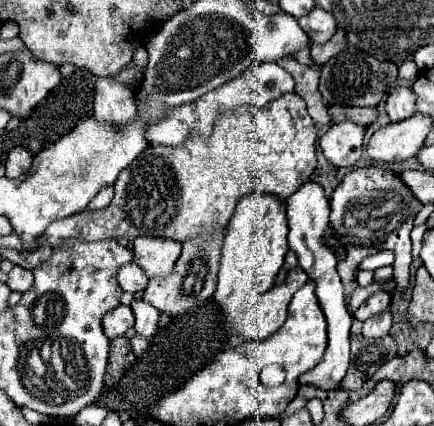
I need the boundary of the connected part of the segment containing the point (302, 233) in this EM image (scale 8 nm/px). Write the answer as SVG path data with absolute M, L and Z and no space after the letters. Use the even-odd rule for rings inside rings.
M308 180L304 182L288 200L286 200L286 208L288 208L288 226L290 226L290 234L288 234L288 244L290 248L296 252L298 260L300 260L300 268L316 282L316 298L320 302L320 308L326 314L326 322L328 322L328 348L324 354L324 360L304 372L298 378L298 384L314 384L320 388L336 388L346 370L348 370L348 354L350 354L350 324L352 324L352 316L346 310L346 302L342 298L342 282L340 276L336 272L336 256L326 248L326 244L322 242L324 230L328 228L328 216L330 216L330 206L328 206L328 198L326 192L322 188L322 184Z

